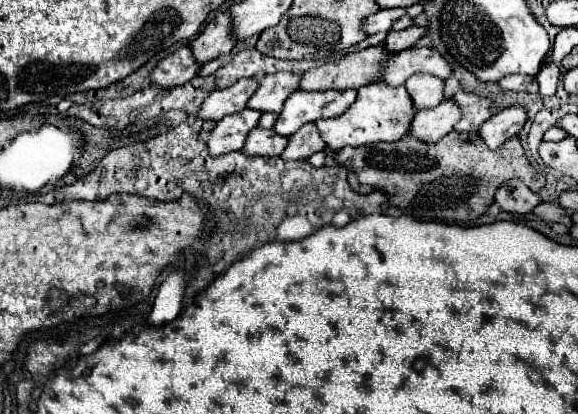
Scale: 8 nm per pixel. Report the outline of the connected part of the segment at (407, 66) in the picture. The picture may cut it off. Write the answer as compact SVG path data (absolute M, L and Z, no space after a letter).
M410 48L404 52L398 52L382 70L382 82L390 86L402 86L406 78L410 78L416 72L428 72L438 78L450 78L452 66L442 58L438 50L432 48Z

